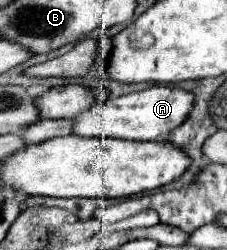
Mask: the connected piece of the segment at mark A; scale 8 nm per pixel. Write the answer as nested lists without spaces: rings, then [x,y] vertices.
[[[152,86],[148,90],[132,92],[126,96],[110,98],[102,104],[94,104],[90,110],[86,110],[74,120],[74,132],[80,136],[102,136],[122,140],[166,140],[174,128],[186,122],[190,110],[194,108],[194,100],[194,92],[182,90],[178,86]]]

